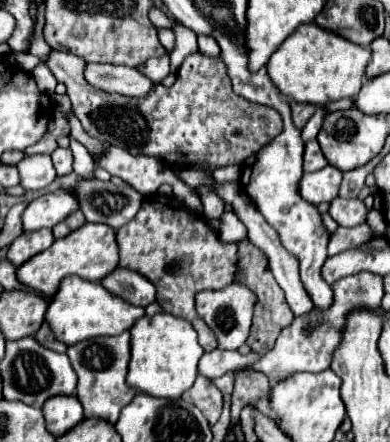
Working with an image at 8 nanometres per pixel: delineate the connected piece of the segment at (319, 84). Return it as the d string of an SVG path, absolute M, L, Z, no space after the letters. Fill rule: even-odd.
M316 23L302 25L268 61L268 75L282 95L298 103L326 105L344 97L358 95L364 83L364 71L370 61L370 47L346 43L332 31L322 31Z

